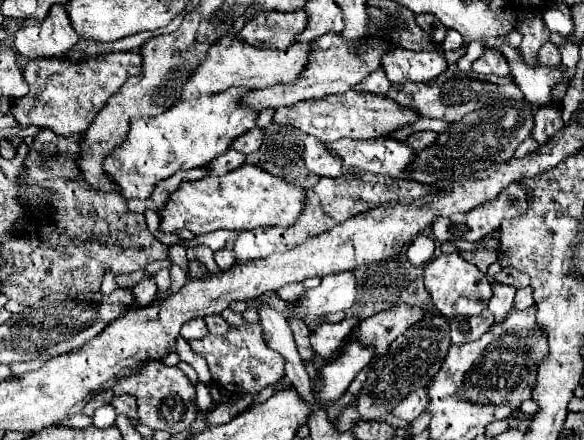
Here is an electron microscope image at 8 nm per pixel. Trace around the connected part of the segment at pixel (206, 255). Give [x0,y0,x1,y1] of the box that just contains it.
[185,245,223,274]

